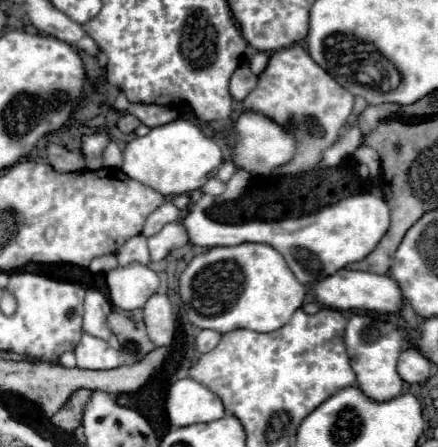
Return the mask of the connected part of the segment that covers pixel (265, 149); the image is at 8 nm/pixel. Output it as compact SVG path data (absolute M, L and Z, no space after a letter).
M255 111L241 113L235 123L235 131L237 131L237 143L231 149L233 163L249 171L251 175L263 175L263 177L269 175L275 167L291 161L291 157L297 151L297 141L293 133L289 133L287 129L283 129L281 125L277 125L273 119L265 117L263 113L255 113Z

